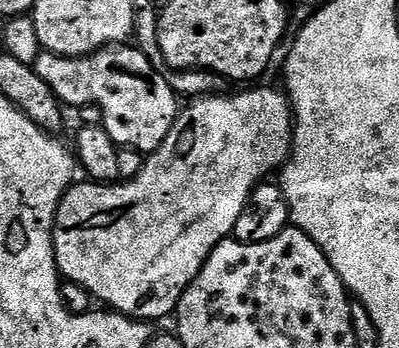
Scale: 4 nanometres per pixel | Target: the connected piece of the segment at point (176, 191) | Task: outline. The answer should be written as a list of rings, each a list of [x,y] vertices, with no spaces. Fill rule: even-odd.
[[[258,86],[255,90],[242,88],[239,94],[227,92],[224,94],[212,94],[195,98],[189,103],[190,106],[179,113],[174,127],[168,132],[164,144],[155,150],[143,161],[142,170],[134,178],[118,180],[113,184],[83,180],[84,182],[71,185],[66,195],[60,200],[58,211],[54,217],[54,255],[58,265],[58,273],[65,281],[75,282],[84,287],[90,294],[91,299],[98,298],[103,307],[109,308],[119,314],[129,314],[143,320],[155,320],[154,318],[166,318],[175,313],[178,301],[184,296],[188,284],[196,280],[200,268],[208,260],[208,256],[219,246],[227,241],[234,233],[236,220],[240,220],[240,212],[244,212],[244,204],[252,196],[254,189],[271,177],[270,173],[281,171],[294,144],[294,116],[289,97],[281,89],[273,90],[270,86]]]

